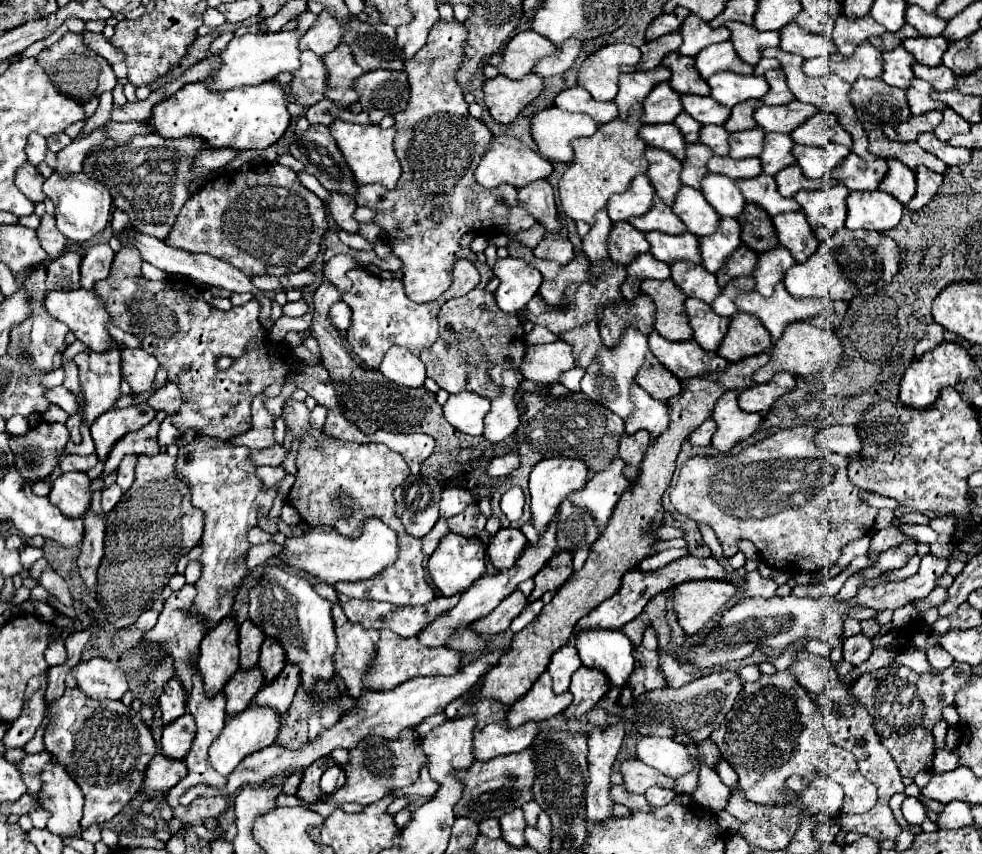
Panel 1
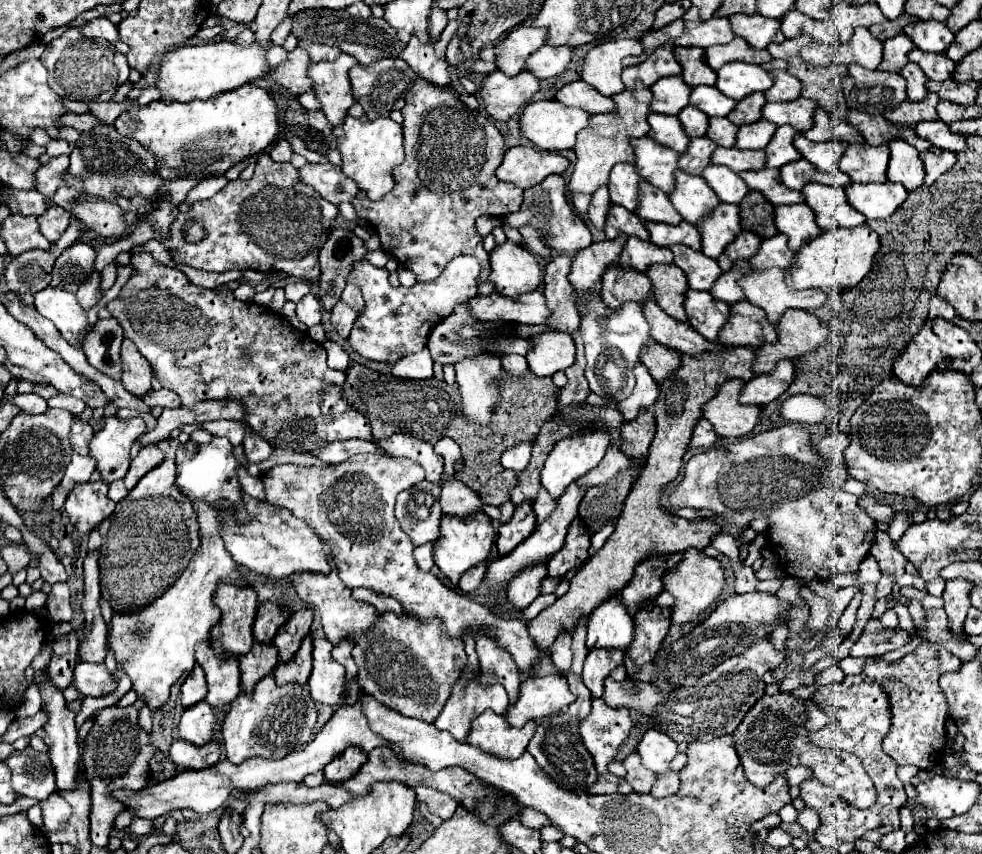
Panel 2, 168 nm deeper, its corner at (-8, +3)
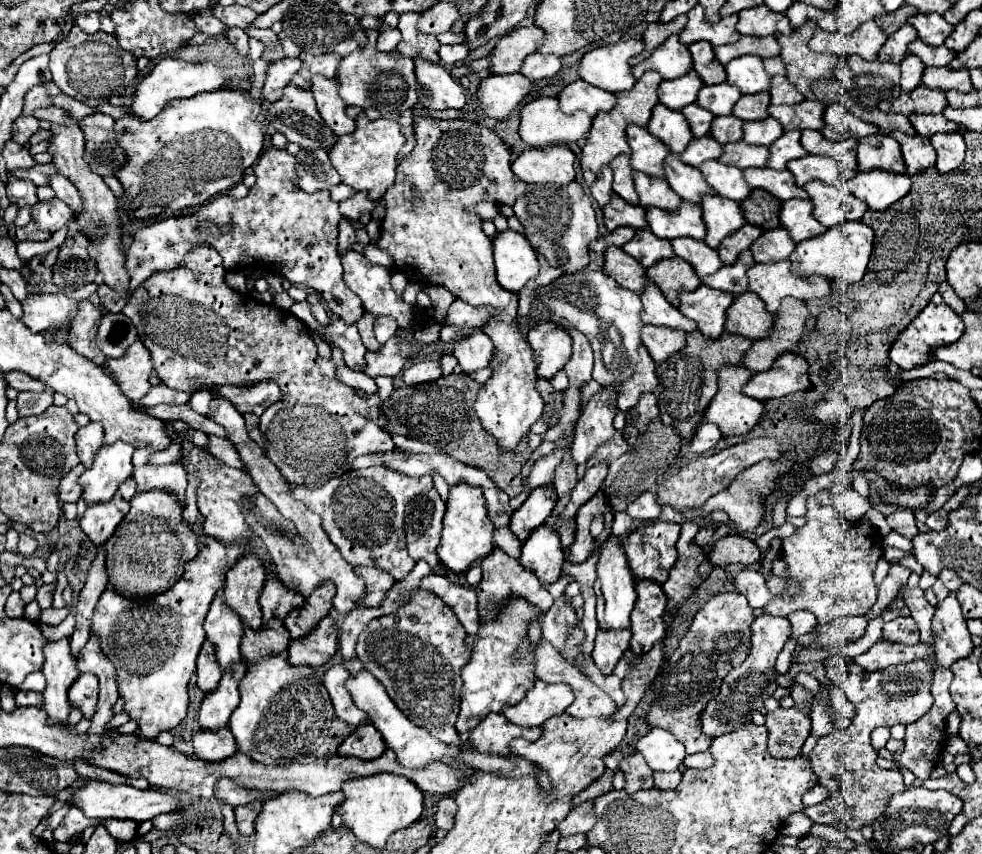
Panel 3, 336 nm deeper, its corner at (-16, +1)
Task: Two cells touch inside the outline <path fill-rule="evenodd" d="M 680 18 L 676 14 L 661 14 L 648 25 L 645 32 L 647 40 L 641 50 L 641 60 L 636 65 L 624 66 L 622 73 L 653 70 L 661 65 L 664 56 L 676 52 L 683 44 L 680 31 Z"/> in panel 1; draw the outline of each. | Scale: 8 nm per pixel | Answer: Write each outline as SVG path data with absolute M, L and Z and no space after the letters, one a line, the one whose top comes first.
M663 13L648 25L648 29L645 32L645 39L647 42L650 42L660 38L660 36L677 32L678 28L680 28L680 18L674 13Z
M680 31L660 36L656 40L644 43L640 47L641 60L636 65L624 66L622 73L632 73L638 71L653 70L661 65L664 56L669 53L676 52L683 44L683 38Z

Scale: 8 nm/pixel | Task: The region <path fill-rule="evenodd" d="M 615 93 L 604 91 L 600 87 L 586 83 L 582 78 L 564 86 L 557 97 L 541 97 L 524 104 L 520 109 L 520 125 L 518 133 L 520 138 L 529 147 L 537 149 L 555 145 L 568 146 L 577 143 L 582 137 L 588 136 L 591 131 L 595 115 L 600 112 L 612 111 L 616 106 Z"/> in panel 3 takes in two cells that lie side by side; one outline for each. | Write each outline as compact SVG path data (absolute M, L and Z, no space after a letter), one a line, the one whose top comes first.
M582 78L564 86L557 98L560 110L566 115L573 115L576 111L585 111L593 118L600 112L612 111L617 103L615 93L586 83Z
M541 97L524 104L520 109L520 125L518 133L520 138L528 144L529 147L537 149L551 147L555 145L568 146L571 143L577 143L582 137L588 136L591 131L593 117L586 114L585 111L576 111L573 115L566 115L560 110L557 97Z

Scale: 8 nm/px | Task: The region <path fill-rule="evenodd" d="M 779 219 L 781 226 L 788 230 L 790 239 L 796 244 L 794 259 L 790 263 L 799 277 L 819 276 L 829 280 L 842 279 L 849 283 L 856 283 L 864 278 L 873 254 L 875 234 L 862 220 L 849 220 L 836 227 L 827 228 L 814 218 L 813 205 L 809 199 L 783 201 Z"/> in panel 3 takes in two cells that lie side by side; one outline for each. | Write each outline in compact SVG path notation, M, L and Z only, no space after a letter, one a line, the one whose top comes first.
M809 199L783 201L779 219L781 226L788 230L794 244L816 238L827 230L827 227L814 218L813 205Z
M849 220L839 223L836 227L827 228L824 234L816 238L797 243L796 251L793 251L794 259L790 263L799 277L819 276L829 280L842 279L844 282L856 283L864 278L874 246L875 234L871 227L865 225L862 220Z

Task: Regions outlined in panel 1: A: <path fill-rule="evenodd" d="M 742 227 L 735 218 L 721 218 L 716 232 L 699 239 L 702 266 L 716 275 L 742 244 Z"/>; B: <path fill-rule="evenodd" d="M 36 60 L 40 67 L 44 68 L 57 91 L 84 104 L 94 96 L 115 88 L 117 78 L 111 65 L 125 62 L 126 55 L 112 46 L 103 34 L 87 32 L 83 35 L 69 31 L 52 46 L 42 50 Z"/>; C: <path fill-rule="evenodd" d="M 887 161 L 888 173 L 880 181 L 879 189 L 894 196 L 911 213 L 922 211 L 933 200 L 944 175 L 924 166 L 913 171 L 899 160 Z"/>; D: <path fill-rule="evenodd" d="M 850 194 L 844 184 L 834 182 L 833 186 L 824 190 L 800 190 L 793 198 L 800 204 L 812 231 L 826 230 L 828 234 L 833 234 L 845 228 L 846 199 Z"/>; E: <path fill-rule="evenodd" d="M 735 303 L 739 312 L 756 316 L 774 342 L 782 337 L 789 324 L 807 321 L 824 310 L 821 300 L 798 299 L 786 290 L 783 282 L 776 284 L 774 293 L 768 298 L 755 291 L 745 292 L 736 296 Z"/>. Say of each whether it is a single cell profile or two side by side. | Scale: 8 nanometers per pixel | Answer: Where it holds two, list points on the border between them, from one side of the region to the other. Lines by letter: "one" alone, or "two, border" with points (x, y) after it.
A: one
B: two, border (83, 35), (83, 41), (94, 52), (111, 64)
C: two, border (915, 171), (916, 186), (913, 195), (905, 207)
D: one
E: one

